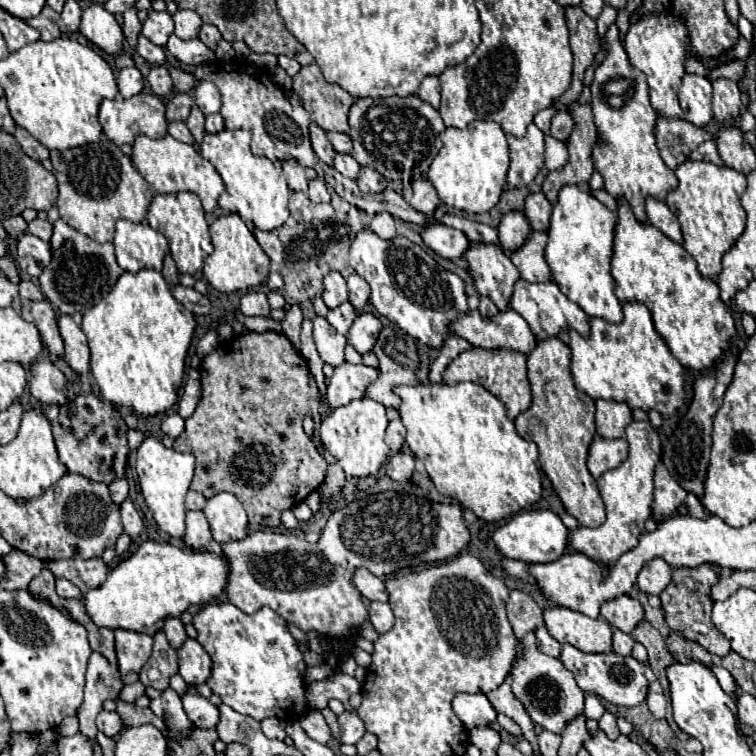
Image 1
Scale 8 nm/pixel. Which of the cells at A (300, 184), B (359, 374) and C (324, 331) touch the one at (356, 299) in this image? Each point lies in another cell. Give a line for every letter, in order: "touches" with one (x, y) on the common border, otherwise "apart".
A: apart
B: apart
C: apart

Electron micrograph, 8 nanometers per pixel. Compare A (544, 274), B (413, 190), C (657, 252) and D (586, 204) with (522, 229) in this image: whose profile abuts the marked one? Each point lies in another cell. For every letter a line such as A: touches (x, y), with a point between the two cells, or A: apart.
A: touches (522, 245)
B: apart
C: apart
D: apart

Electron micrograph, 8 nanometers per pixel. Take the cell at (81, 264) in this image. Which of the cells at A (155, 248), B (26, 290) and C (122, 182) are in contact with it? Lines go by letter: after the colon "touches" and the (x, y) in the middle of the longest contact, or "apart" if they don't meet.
A: touches (115, 258)
B: touches (40, 289)
C: touches (82, 233)

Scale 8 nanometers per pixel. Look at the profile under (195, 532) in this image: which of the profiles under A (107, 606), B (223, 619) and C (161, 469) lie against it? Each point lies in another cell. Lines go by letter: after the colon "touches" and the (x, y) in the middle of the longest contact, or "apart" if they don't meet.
A: touches (192, 549)
B: apart
C: touches (185, 524)

